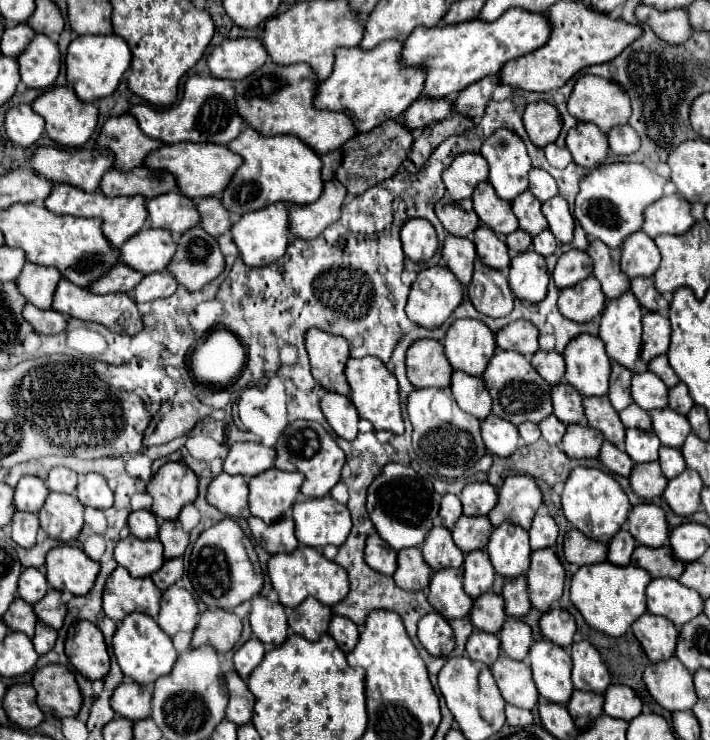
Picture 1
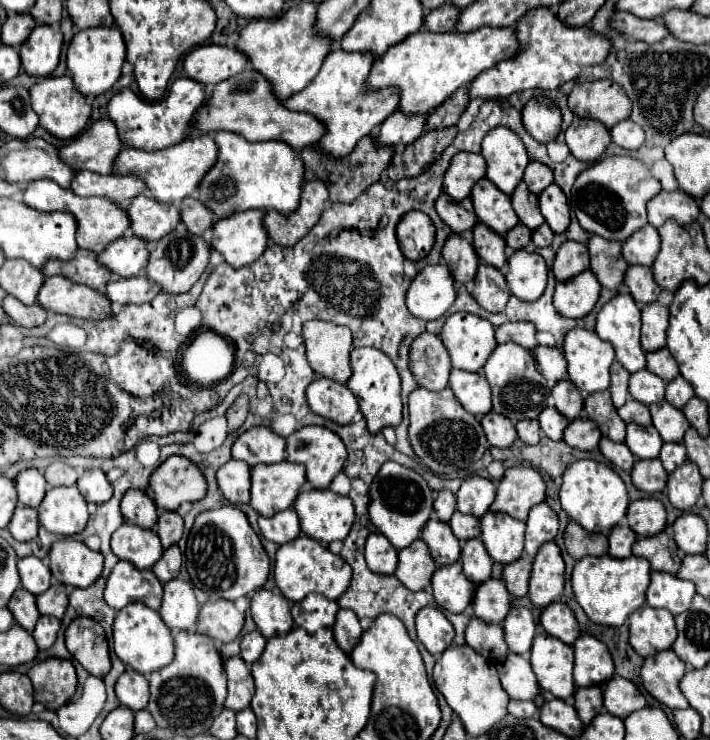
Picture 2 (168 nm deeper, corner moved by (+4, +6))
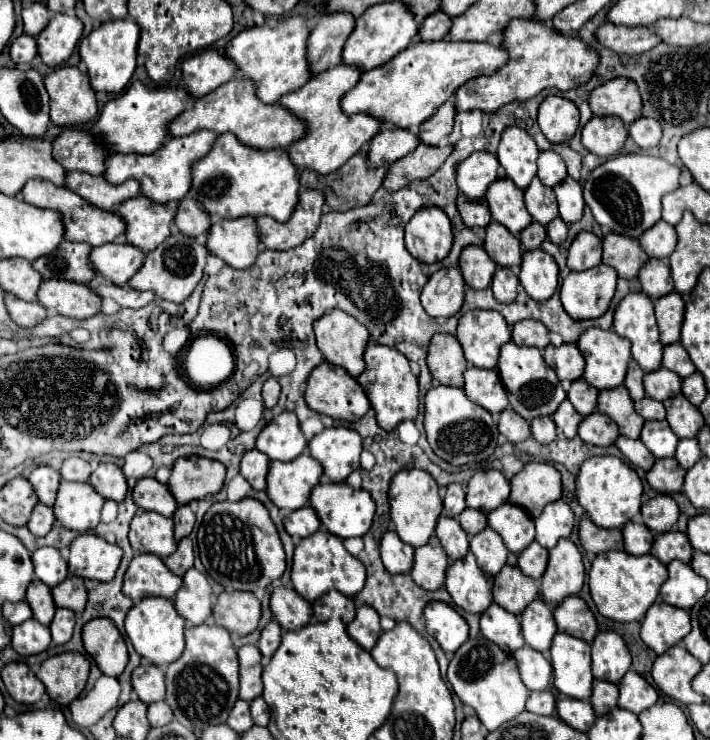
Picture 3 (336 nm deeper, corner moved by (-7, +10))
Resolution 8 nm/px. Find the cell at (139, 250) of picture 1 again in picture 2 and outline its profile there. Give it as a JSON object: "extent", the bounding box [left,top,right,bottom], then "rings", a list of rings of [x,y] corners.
{"extent":[97,234,149,278],"rings":[[[133,234],[123,236],[119,240],[113,240],[103,252],[99,252],[97,260],[101,260],[103,266],[119,278],[139,276],[149,260],[147,242],[141,242],[141,238],[133,238]]]}

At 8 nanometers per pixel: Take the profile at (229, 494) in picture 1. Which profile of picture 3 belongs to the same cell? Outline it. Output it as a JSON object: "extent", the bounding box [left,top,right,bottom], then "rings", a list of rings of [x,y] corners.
{"extent":[240,448,268,490],"rings":[[[256,448],[246,452],[240,462],[240,474],[250,482],[254,490],[266,488],[266,472],[268,472],[268,456],[258,452]]]}

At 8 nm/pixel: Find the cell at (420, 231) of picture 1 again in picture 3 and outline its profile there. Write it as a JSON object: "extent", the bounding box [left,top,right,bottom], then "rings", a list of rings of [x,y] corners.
{"extent":[406,208,452,262],"rings":[[[420,208],[406,224],[406,248],[420,262],[440,262],[452,246],[452,224],[448,216],[436,208]]]}

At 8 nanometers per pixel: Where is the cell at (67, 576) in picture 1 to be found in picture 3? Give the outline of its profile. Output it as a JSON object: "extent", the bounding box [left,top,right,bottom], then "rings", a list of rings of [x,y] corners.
{"extent":[68,532,122,582],"rings":[[[92,532],[80,534],[70,544],[68,570],[74,576],[90,578],[98,582],[110,582],[118,570],[122,550],[116,544],[108,544]]]}

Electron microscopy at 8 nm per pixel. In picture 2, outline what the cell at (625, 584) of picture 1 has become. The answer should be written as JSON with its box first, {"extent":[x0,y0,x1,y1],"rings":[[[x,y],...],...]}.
{"extent":[571,556,649,628],"rings":[[[585,556],[575,564],[571,584],[575,598],[589,616],[589,620],[601,626],[619,628],[627,622],[631,612],[645,604],[645,590],[649,586],[649,562],[637,556],[629,556],[623,560],[611,556]]]}

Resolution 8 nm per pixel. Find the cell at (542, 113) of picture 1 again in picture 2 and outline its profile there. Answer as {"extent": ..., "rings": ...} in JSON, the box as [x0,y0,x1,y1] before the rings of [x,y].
{"extent":[523,96,561,144],"rings":[[[535,96],[523,108],[523,124],[537,142],[547,144],[555,140],[561,130],[561,110],[551,98]]]}

